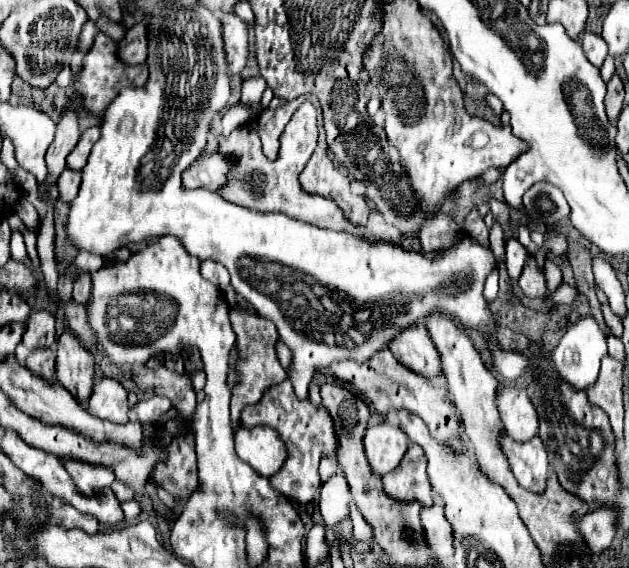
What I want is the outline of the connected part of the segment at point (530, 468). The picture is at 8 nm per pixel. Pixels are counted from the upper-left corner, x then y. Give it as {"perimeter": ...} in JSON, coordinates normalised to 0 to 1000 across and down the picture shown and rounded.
{"perimeter":[[[800,766],[797,780],[803,790],[803,801],[809,805],[822,850],[838,864],[857,868],[866,857],[870,826],[873,826],[870,790],[863,783],[863,773],[851,766],[838,780],[819,780],[806,773],[806,766]]]}

